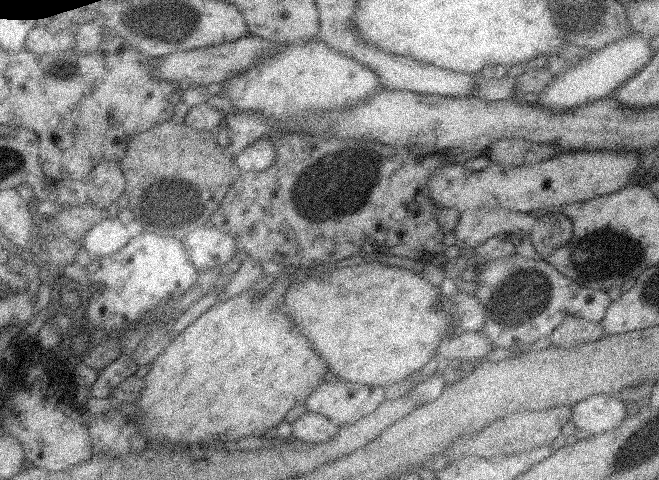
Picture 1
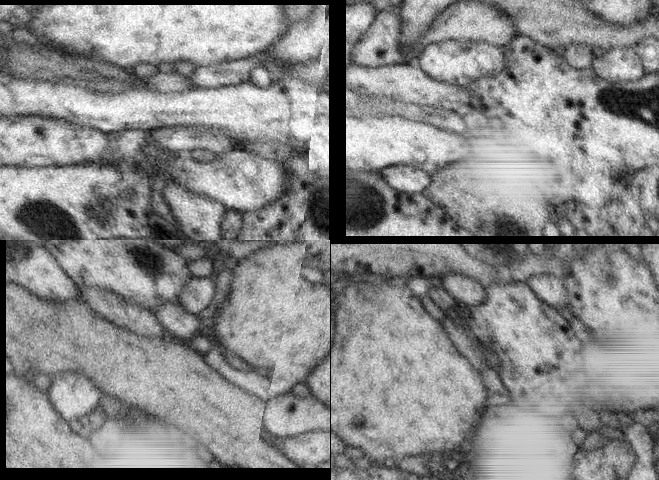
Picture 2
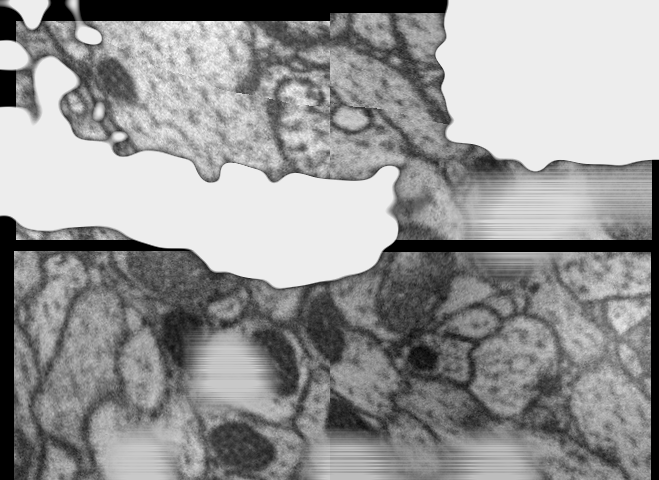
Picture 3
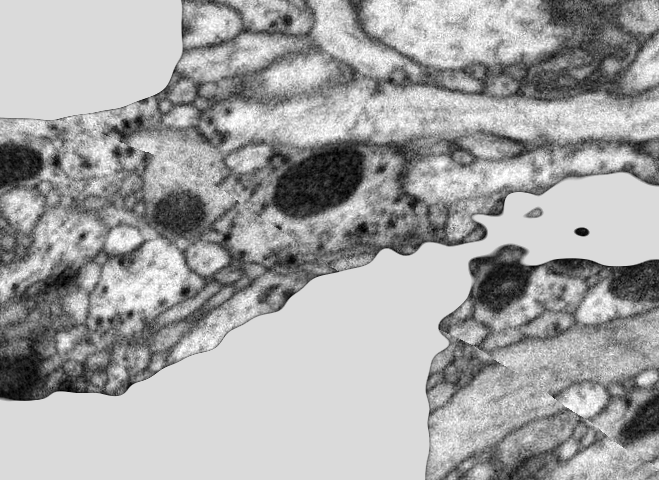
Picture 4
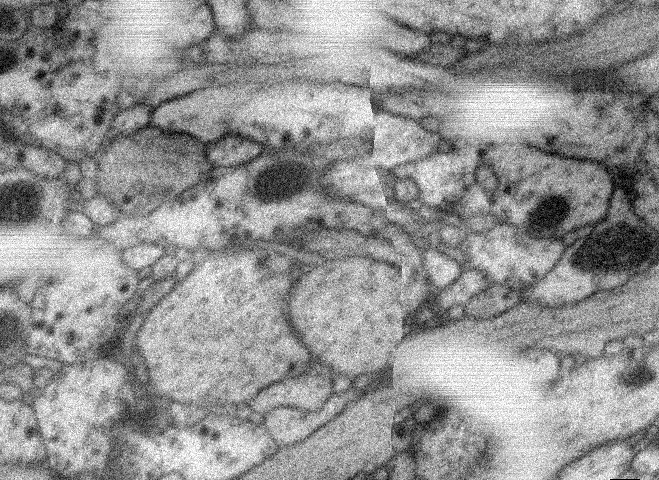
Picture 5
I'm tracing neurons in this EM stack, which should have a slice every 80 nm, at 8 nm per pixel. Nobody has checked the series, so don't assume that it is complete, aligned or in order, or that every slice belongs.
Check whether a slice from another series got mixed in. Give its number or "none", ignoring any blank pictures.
3

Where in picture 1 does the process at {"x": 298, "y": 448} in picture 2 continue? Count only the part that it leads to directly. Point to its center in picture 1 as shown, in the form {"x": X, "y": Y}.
{"x": 312, "y": 428}

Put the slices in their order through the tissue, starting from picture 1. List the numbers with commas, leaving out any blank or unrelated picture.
1, 4, 2, 5

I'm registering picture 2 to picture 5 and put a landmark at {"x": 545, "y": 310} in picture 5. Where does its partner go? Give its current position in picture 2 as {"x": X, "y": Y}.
{"x": 73, "y": 315}

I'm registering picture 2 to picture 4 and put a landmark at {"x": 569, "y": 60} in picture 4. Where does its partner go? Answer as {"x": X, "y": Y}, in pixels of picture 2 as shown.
{"x": 81, "y": 50}

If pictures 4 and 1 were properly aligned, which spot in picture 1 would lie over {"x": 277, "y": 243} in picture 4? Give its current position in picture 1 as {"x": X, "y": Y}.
{"x": 271, "y": 235}

